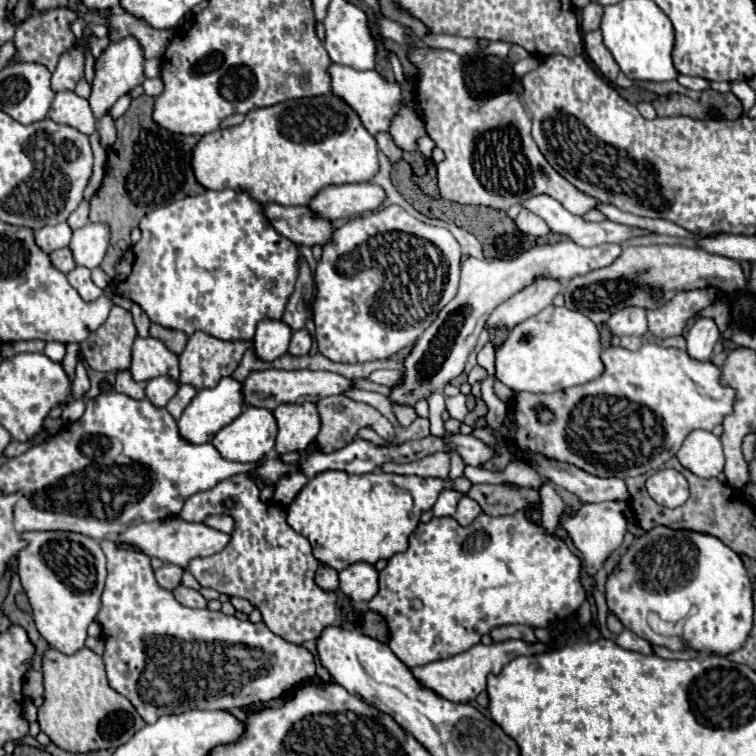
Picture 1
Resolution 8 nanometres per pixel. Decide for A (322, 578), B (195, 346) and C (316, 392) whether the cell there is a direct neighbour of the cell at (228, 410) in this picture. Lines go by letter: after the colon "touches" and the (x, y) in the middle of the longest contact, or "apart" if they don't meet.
A: apart
B: touches (214, 385)
C: touches (242, 394)

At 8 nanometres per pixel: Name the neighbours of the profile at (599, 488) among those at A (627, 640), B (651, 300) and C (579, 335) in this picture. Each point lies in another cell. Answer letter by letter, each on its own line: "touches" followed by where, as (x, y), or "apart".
A: apart
B: apart
C: apart

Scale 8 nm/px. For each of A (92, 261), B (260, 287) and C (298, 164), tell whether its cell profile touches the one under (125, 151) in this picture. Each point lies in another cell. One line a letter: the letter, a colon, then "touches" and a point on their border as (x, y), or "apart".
A: touches (109, 237)
B: touches (167, 204)
C: touches (191, 166)

